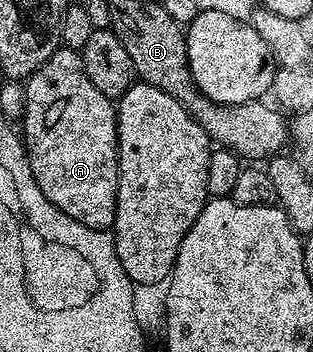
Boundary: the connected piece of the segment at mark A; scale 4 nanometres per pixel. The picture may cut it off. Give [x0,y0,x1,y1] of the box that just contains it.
[20,46,118,231]

